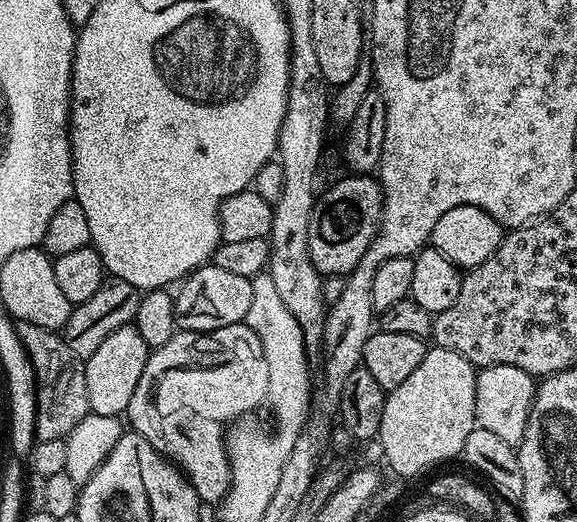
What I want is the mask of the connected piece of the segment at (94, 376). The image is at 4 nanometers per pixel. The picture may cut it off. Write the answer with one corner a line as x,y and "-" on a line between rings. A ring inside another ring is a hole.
135,325
122,329
114,329
98,349
84,363
86,377
86,393
91,414
123,416
130,405
130,397
134,397
134,388
142,377
142,369
146,369
146,361
150,349
146,341
142,341
142,333
138,333

